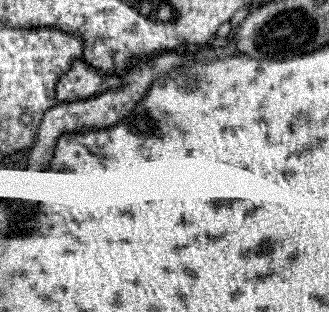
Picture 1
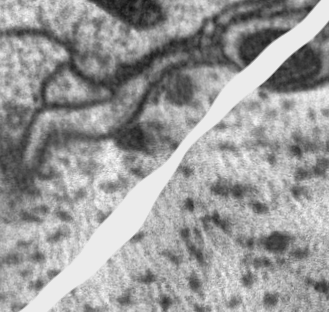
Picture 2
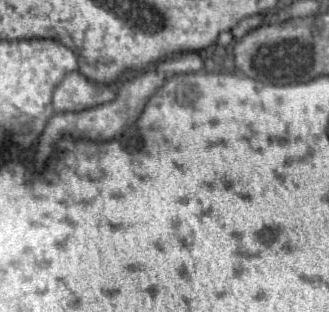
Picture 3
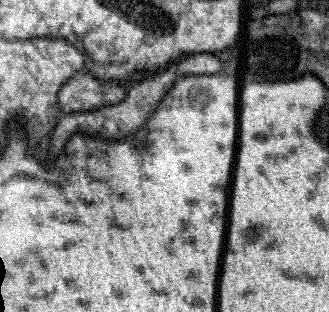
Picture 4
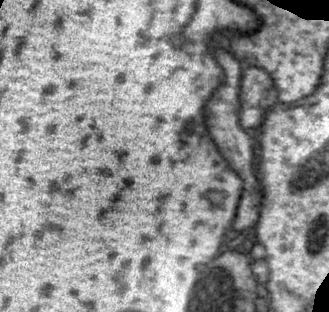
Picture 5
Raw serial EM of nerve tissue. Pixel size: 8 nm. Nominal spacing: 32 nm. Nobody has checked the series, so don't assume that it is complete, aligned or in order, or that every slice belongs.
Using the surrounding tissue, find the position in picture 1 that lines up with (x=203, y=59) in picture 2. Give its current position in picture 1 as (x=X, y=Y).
(x=216, y=57)

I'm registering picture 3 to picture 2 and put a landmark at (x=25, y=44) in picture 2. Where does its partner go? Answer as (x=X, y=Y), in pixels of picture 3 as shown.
(x=35, y=53)

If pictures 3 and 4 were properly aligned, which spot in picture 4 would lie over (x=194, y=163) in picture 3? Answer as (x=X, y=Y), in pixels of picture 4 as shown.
(x=207, y=166)

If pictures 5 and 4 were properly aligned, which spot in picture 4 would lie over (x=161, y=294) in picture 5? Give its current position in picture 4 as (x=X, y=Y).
(x=282, y=112)

